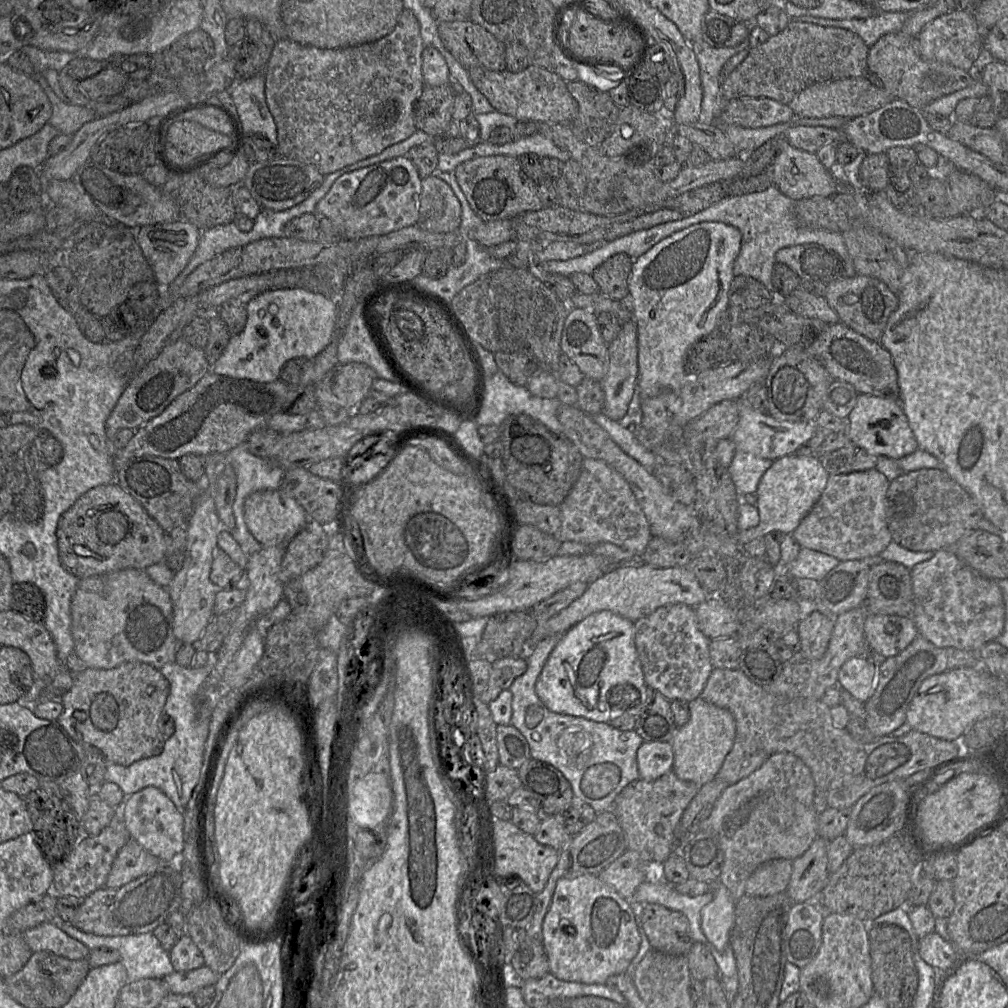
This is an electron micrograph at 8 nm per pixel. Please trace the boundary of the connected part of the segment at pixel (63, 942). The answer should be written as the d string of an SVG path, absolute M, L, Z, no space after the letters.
M59 921L29 928L22 936L33 953L47 951L70 960L87 959L90 953L86 945L61 929Z

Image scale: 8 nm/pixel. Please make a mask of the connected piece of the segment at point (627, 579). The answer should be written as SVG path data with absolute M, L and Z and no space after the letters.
M646 563L621 564L591 581L584 593L559 613L545 621L537 622L535 630L525 643L523 654L517 656L524 656L526 659L538 642L554 634L564 634L594 612L609 610L635 622L659 607L671 604L696 607L709 596L687 568L658 568Z

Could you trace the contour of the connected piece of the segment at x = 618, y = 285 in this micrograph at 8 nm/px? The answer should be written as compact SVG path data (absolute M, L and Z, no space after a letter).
M619 253L598 266L591 274L599 287L599 293L615 301L629 301L629 279L633 260Z

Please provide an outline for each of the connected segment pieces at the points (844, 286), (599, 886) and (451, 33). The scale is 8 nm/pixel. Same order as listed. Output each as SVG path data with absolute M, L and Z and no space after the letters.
M859 275L843 277L826 285L825 298L837 313L840 322L873 340L880 341L889 316L899 303L898 295L877 278Z
M599 876L561 878L557 882L542 924L542 945L548 959L549 972L557 979L583 984L605 984L610 976L627 971L638 953L640 943L630 901L604 883Z
M439 21L438 34L445 48L465 68L506 69L505 45L484 27L471 21Z

